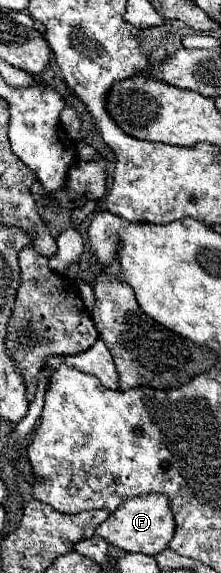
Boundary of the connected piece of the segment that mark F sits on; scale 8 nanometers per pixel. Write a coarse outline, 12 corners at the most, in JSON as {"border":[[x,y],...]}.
{"border":[[144,494],[96,528],[124,552],[156,556],[170,546],[168,498]]}

